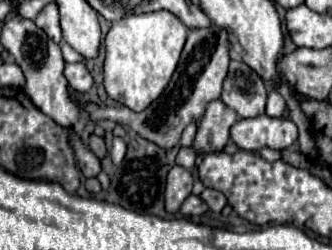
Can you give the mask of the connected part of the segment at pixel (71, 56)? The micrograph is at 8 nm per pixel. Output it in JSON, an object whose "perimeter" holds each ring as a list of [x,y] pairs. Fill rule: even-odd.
{"perimeter":[[[65,41],[61,43],[61,51],[63,51],[65,63],[83,63],[83,61],[85,61],[85,57],[79,55],[79,53],[77,53],[73,47],[69,47]]]}

